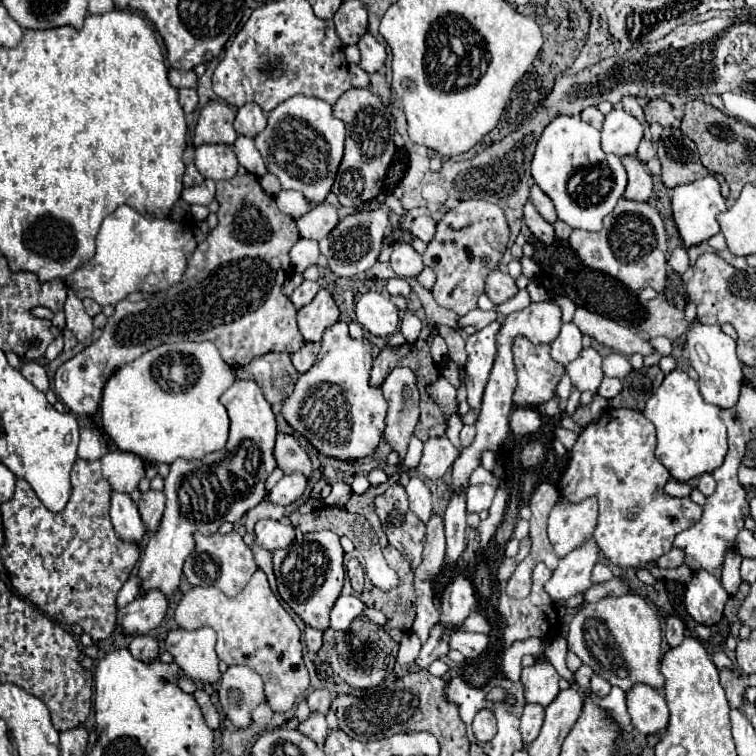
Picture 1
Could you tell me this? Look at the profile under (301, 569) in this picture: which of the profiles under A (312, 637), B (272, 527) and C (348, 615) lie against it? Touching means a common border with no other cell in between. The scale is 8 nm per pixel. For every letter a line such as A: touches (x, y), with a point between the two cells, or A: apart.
A: touches (315, 628)
B: touches (288, 545)
C: touches (331, 608)

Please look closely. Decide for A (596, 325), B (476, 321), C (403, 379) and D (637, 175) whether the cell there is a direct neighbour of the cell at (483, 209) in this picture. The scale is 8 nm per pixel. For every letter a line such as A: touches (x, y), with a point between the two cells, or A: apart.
A: apart
B: touches (467, 312)
C: apart
D: apart

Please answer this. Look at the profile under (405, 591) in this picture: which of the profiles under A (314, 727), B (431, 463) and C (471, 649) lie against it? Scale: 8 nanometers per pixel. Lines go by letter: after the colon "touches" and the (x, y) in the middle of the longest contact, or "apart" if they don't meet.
A: apart
B: apart
C: apart

